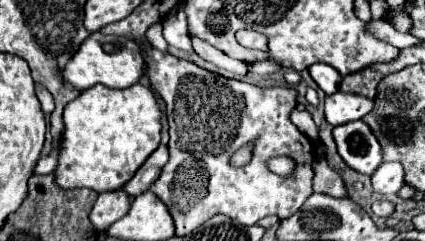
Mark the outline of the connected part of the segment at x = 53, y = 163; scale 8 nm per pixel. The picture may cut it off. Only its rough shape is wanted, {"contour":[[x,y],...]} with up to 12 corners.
{"contour":[[47,124],[43,153],[34,173],[51,174],[58,165],[52,151],[50,124]]}

